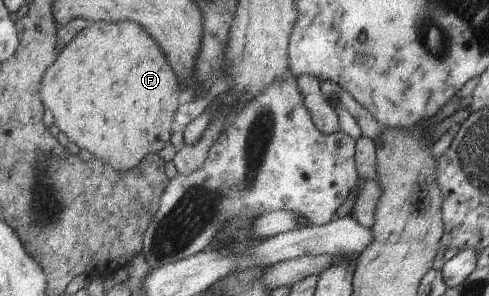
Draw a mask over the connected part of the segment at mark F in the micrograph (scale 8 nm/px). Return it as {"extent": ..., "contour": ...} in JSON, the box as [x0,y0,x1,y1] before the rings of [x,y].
{"extent":[40,21,179,171],"contour":[[[101,21],[93,22],[91,27],[83,28],[75,37],[66,44],[65,48],[58,52],[56,60],[45,70],[42,79],[42,88],[40,89],[41,101],[49,111],[54,115],[54,123],[63,131],[73,143],[77,143],[81,149],[87,149],[89,153],[93,153],[94,157],[109,164],[115,171],[129,171],[135,165],[139,165],[147,154],[158,153],[169,143],[173,131],[173,115],[179,107],[179,81],[173,75],[173,69],[169,67],[169,61],[165,59],[163,51],[157,47],[157,43],[153,41],[153,37],[143,29],[137,27],[137,23],[101,23]]]}

